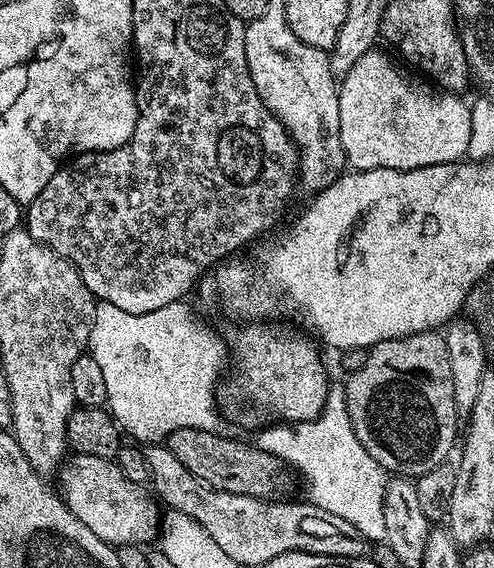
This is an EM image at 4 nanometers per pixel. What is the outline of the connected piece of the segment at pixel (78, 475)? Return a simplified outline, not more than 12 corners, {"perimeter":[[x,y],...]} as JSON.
{"perimeter":[[75,453],[59,474],[69,512],[119,548],[157,533],[141,483]]}

